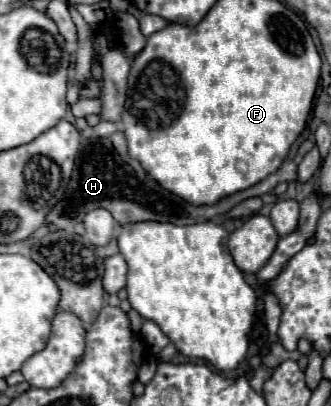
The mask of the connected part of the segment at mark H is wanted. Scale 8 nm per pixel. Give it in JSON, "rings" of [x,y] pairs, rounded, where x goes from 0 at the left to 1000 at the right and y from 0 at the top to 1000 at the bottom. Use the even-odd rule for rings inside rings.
{"rings":[[[275,337],[275,342],[251,342],[245,347],[245,367],[233,377],[227,392],[227,416],[208,446],[208,466],[196,475],[196,485],[184,490],[178,510],[160,510],[154,525],[142,530],[142,549],[160,549],[166,564],[221,564],[227,549],[245,549],[257,525],[293,510],[317,510],[341,525],[341,534],[360,549],[402,549],[402,544],[505,544],[505,549],[529,549],[529,554],[565,554],[565,549],[613,549],[631,539],[656,539],[662,530],[692,525],[716,500],[728,500],[734,490],[752,485],[776,485],[776,480],[801,480],[813,475],[837,451],[855,446],[891,446],[897,441],[897,401],[885,397],[861,397],[825,431],[813,431],[807,441],[795,441],[789,451],[722,470],[710,480],[692,480],[680,490],[668,490],[650,505],[571,505],[565,495],[553,495],[547,485],[498,470],[492,461],[480,461],[480,451],[462,446],[462,456],[432,456],[408,421],[360,387],[360,377],[341,367],[329,342],[299,342],[299,337]]]}

